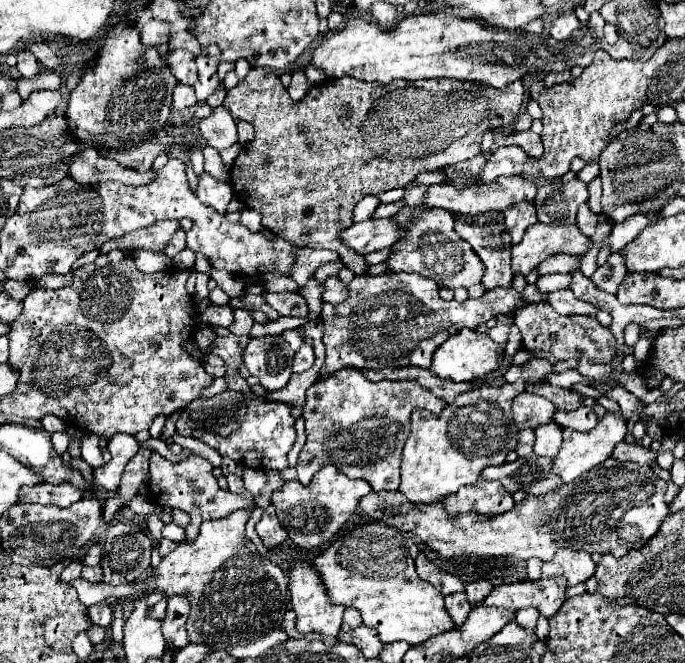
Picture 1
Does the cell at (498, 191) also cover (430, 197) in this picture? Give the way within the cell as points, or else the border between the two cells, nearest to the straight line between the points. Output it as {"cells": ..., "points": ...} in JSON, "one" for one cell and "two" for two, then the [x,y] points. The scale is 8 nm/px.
{"cells":"one","points":[[445,203]]}

